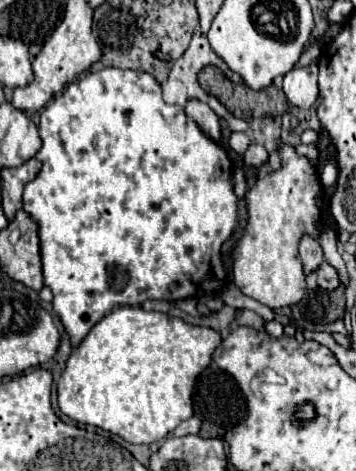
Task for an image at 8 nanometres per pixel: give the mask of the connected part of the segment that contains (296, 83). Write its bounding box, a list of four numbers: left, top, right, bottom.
[283,66,317,108]

